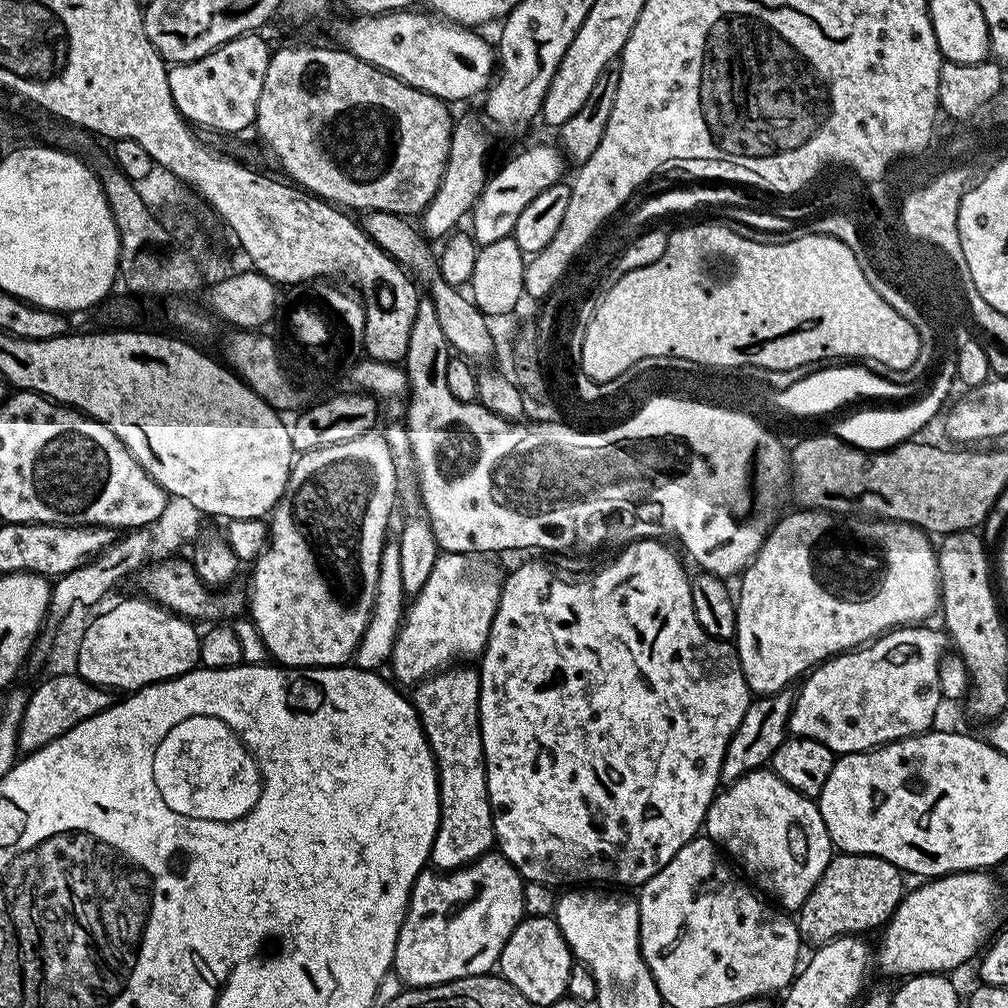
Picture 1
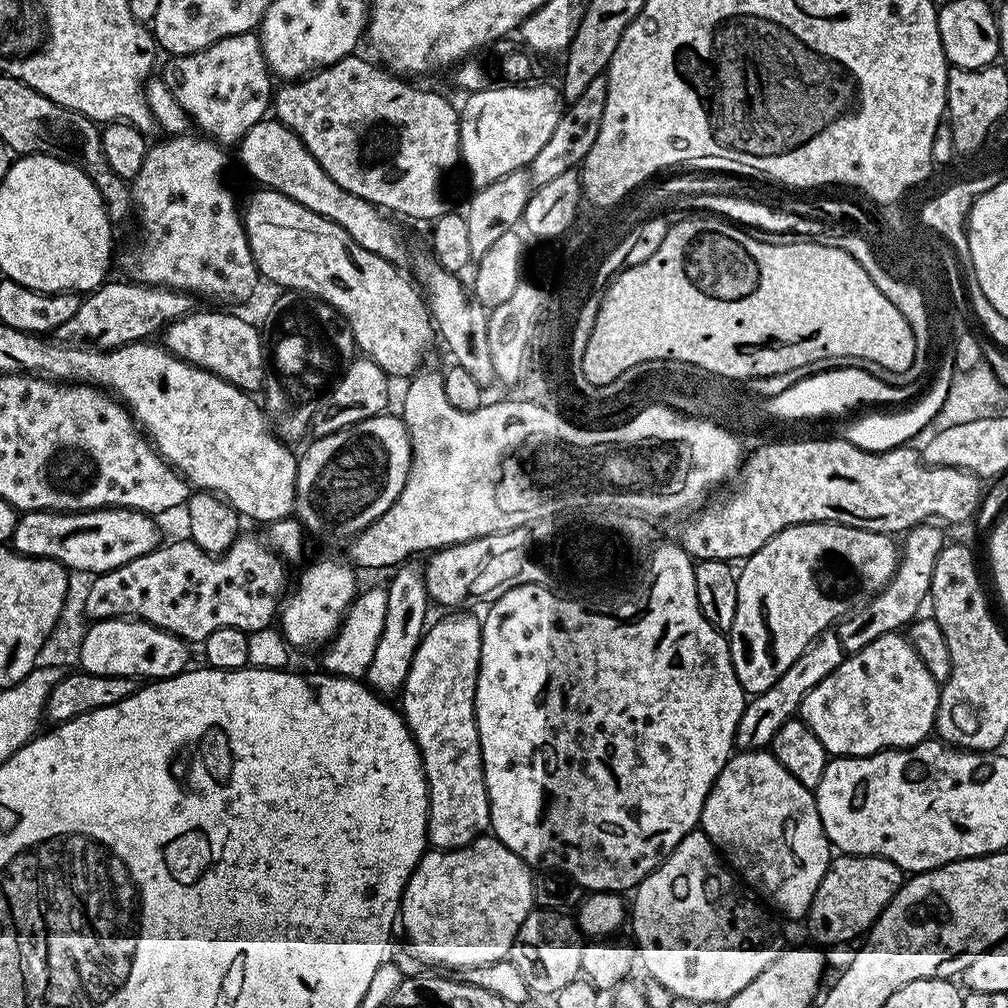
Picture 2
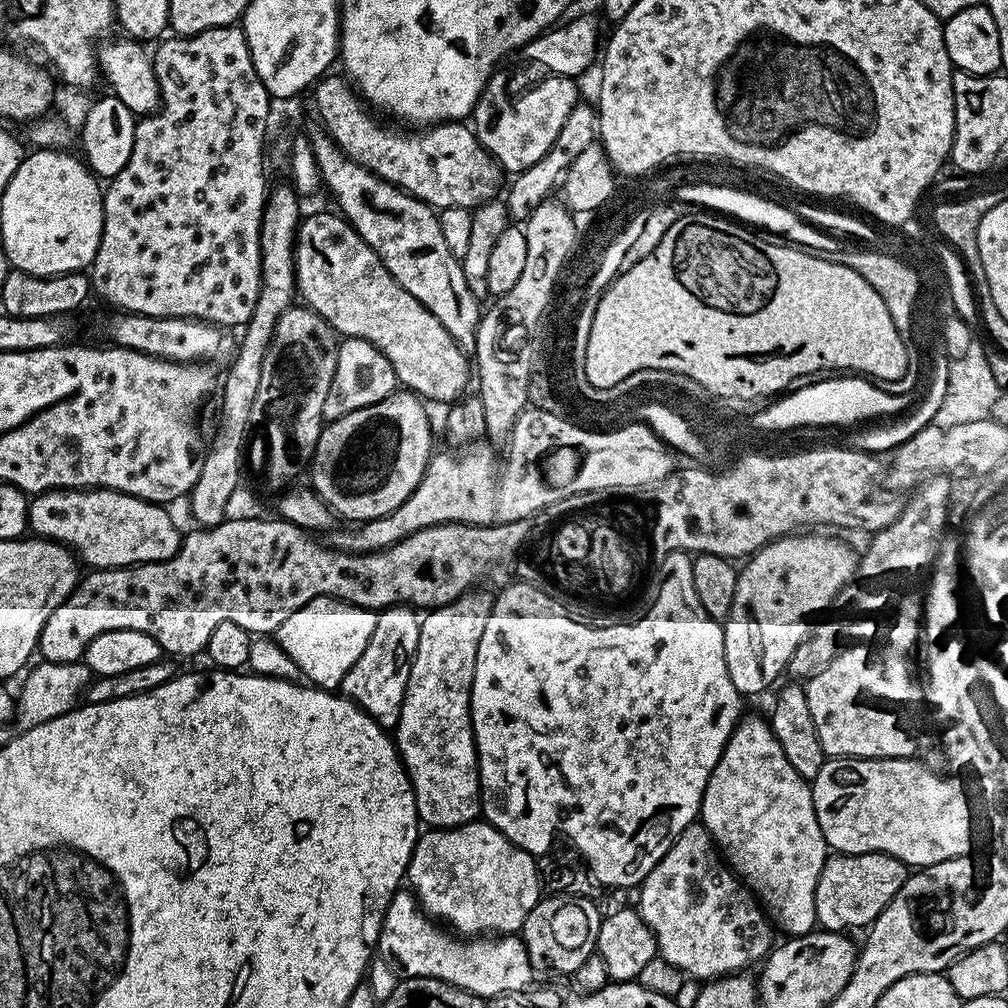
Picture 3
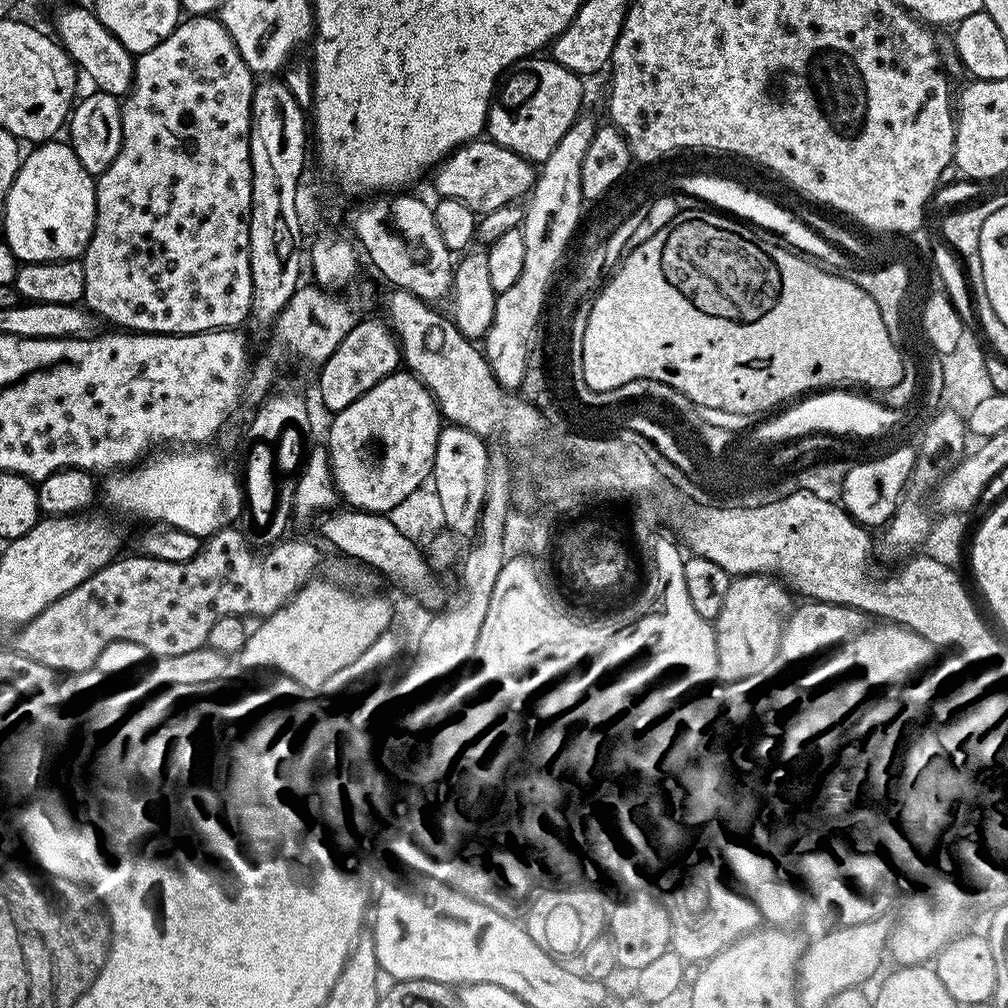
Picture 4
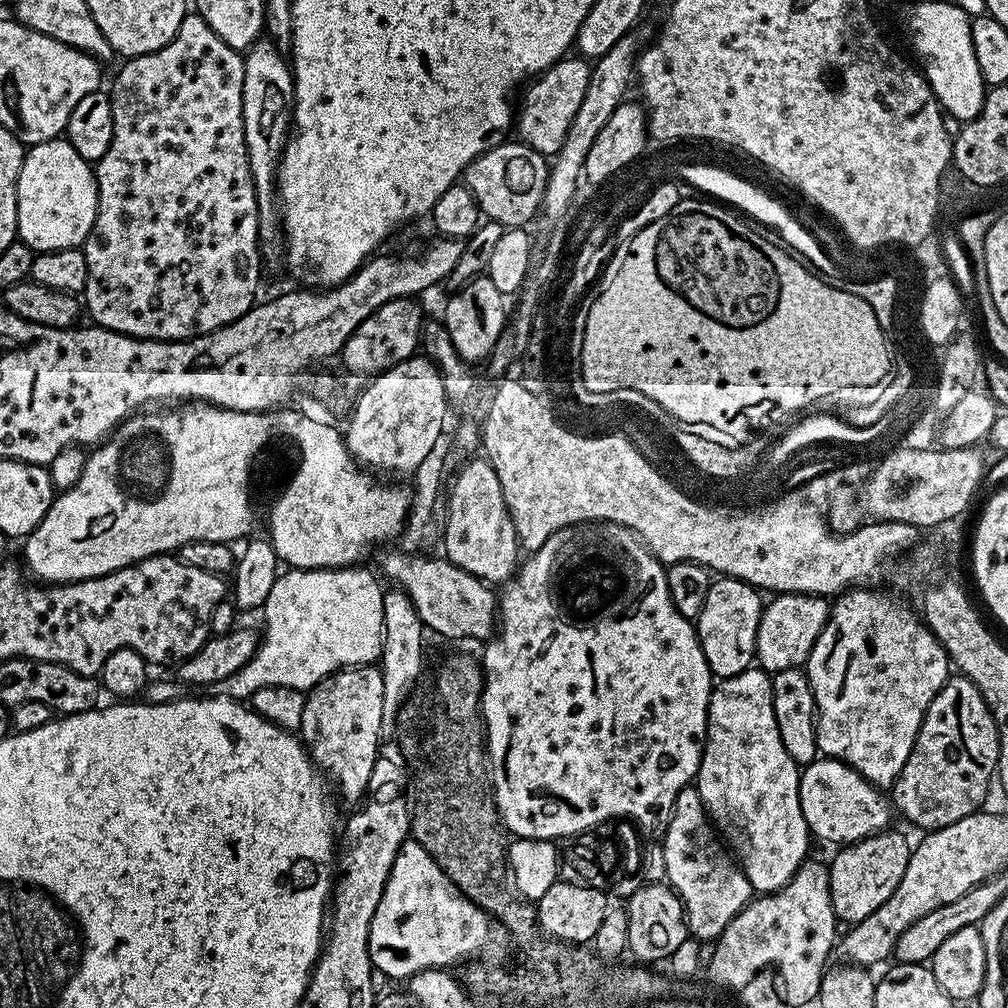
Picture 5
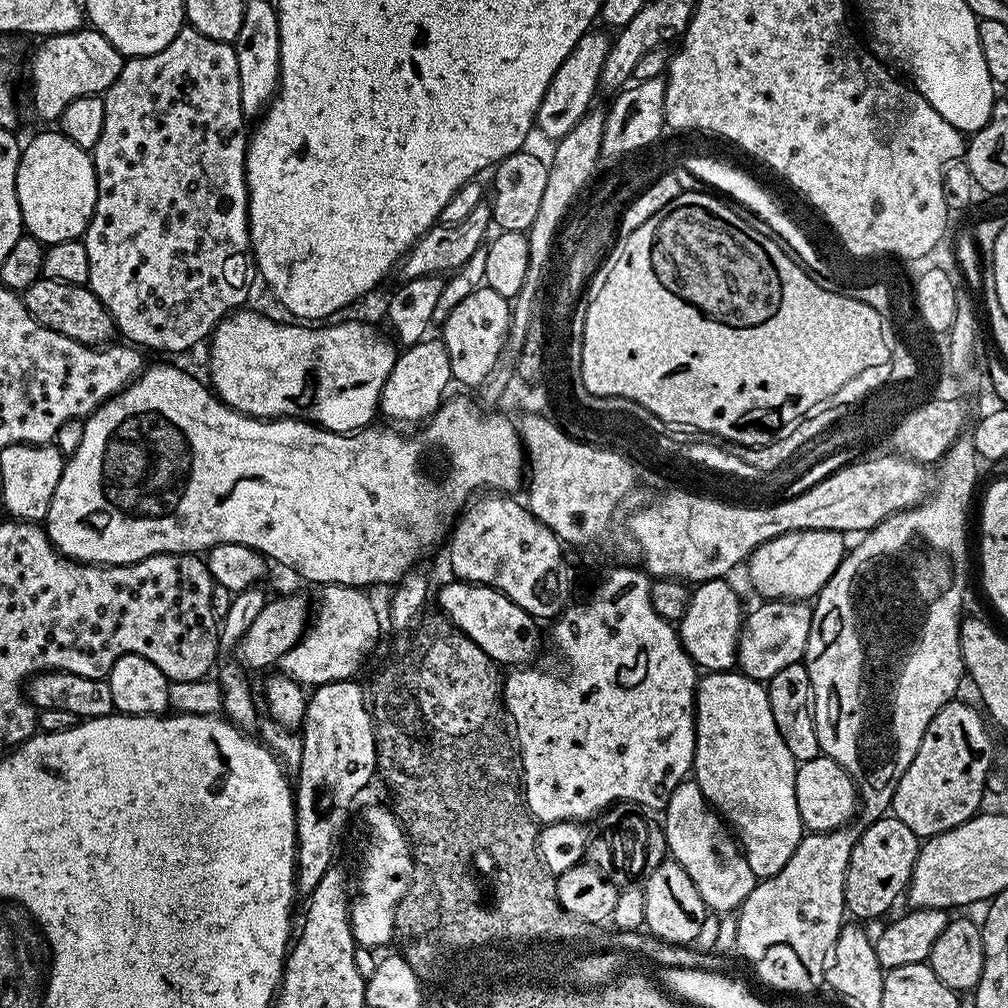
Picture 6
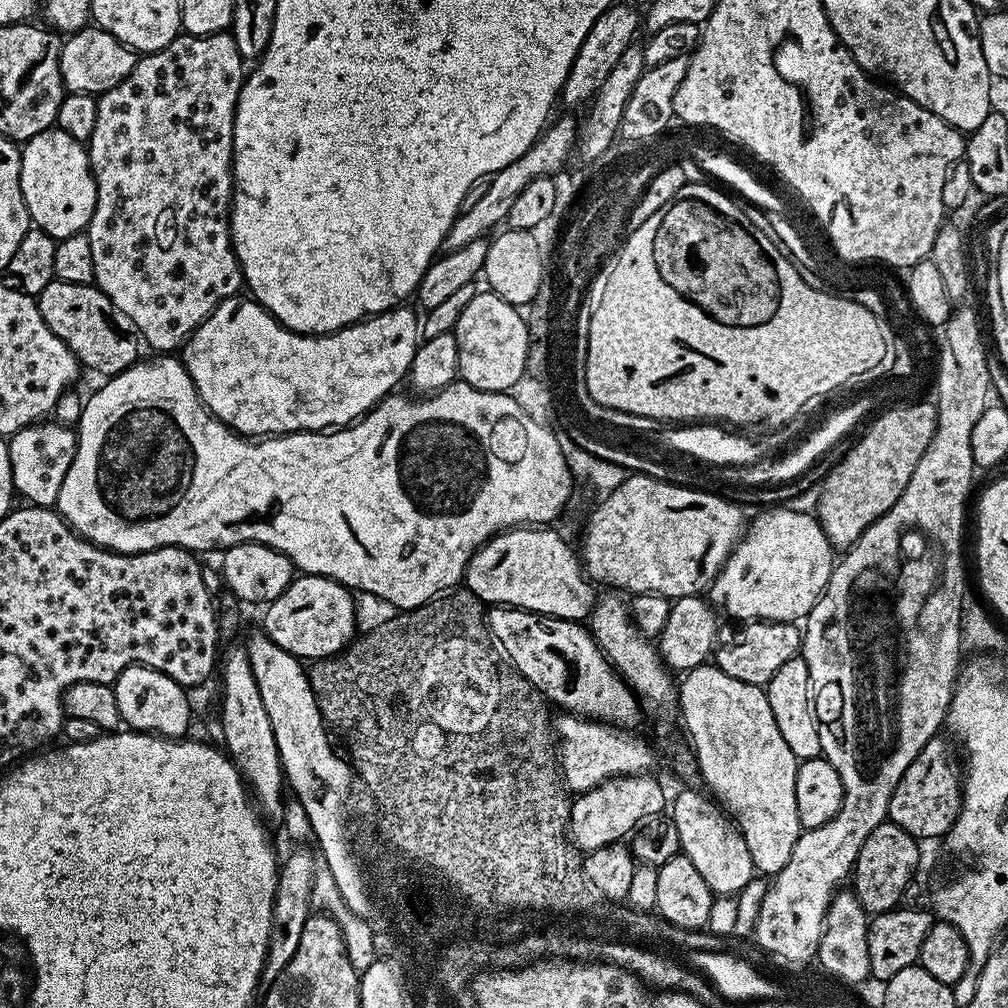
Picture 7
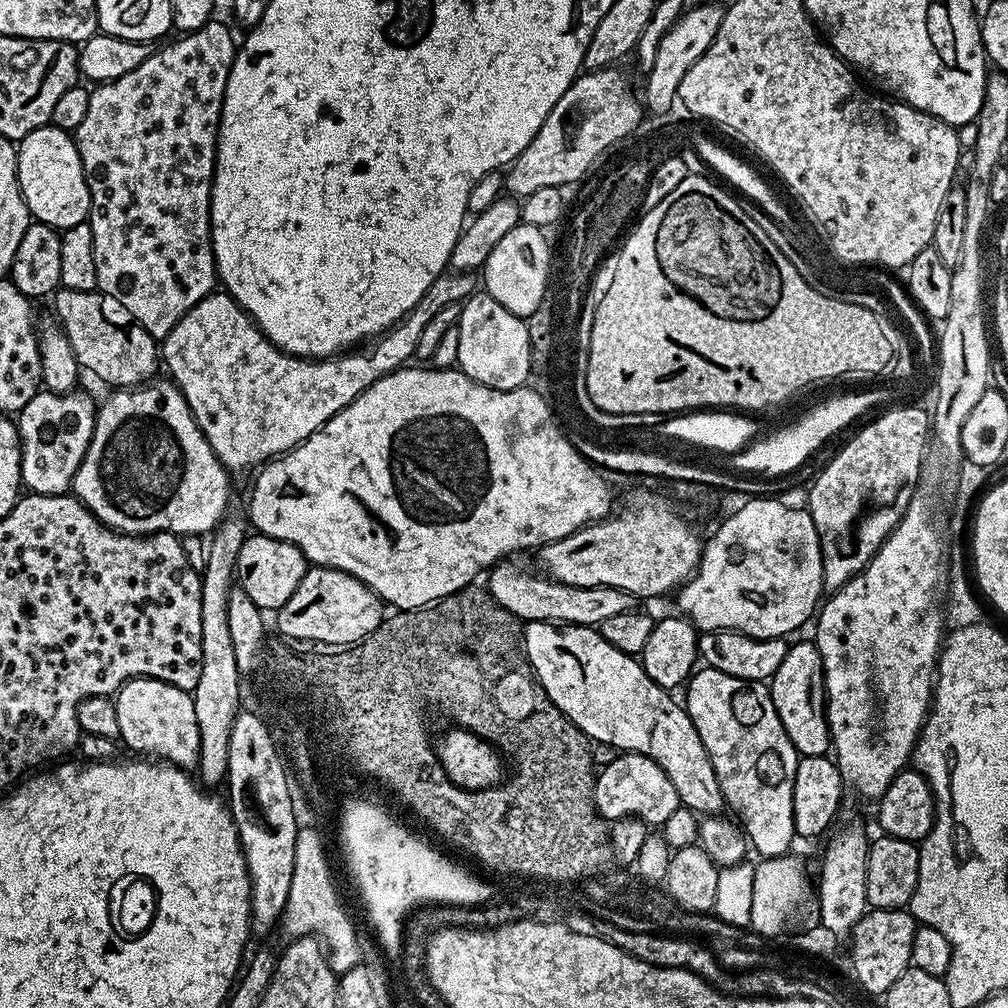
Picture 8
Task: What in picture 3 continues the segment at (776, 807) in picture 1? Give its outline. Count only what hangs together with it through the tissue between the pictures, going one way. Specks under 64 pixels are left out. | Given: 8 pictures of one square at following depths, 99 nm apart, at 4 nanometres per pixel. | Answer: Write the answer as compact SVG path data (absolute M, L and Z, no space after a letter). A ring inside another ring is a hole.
M748 716L736 721L736 728L730 734L730 738L726 742L726 746L722 750L722 754L718 758L718 762L714 766L714 770L710 774L710 778L706 782L706 790L704 797L700 803L699 819L702 821L705 830L711 834L712 839L720 852L732 852L732 859L729 860L733 872L737 877L750 889L751 895L762 905L765 913L774 921L775 927L780 928L785 933L785 937L805 936L807 932L813 931L817 927L816 922L816 887L818 886L818 878L822 874L822 866L829 858L830 849L826 838L822 834L822 826L818 822L818 814L814 810L814 798L812 797L812 785L809 781L804 780L798 770L794 770L794 766L790 766L786 754L782 754L782 746L778 746L778 738L774 738L772 733L772 725L767 719L764 720L760 716Z

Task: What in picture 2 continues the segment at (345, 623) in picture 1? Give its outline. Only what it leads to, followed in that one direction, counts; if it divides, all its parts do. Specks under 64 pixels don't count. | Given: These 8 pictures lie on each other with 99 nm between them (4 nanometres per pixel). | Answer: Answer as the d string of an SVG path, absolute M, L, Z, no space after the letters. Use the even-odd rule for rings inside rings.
M384 412L370 417L329 436L313 439L312 445L299 457L296 465L295 515L309 533L316 536L345 536L351 538L357 532L381 516L398 498L412 465L412 443L408 428L399 416ZM320 560L317 564L312 564L300 576L300 581L285 595L278 613L278 627L284 636L288 639L289 645L293 649L316 648L327 645L329 641L339 632L341 624L348 613L353 601L358 595L356 588L356 576L353 565L348 562L339 564L336 560Z

